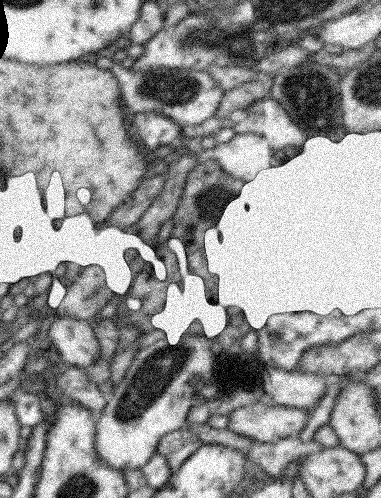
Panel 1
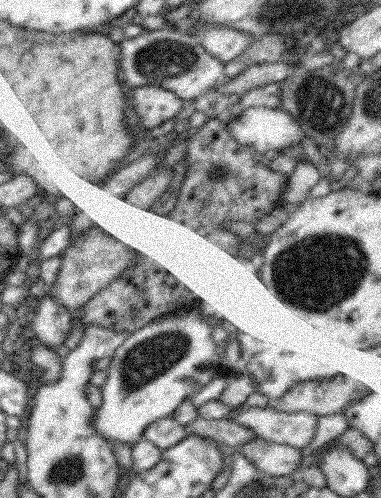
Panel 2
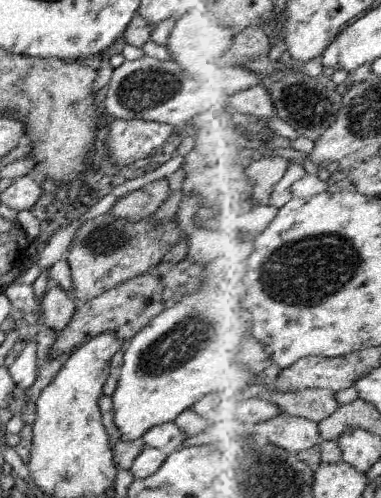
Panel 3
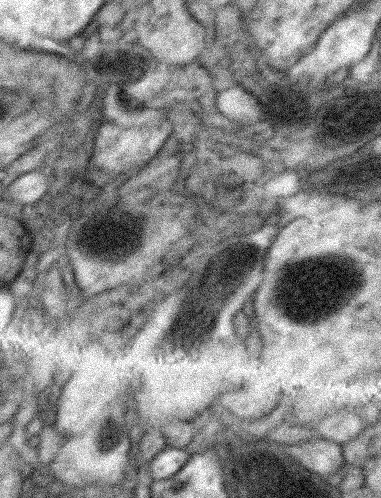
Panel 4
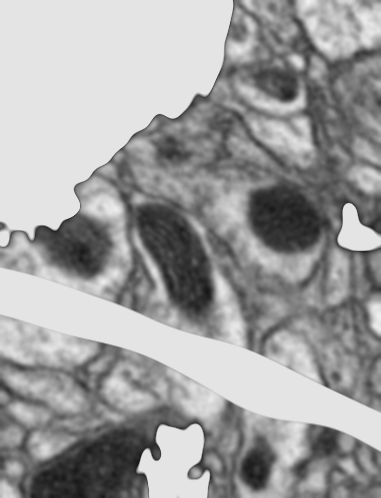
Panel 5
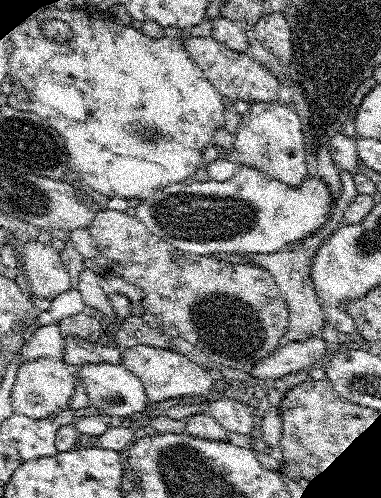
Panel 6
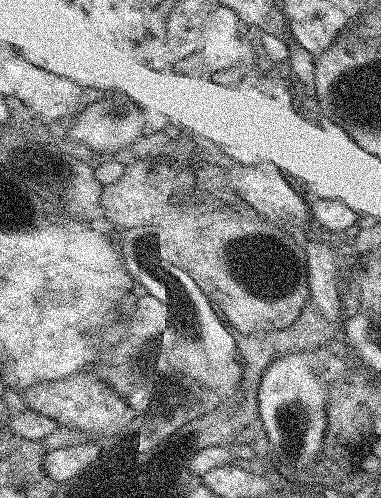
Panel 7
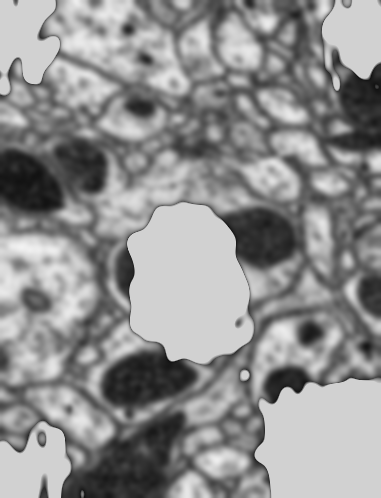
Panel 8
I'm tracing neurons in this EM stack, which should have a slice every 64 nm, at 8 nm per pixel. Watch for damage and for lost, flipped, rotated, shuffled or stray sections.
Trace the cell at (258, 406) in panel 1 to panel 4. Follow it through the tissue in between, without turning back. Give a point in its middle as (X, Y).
(341, 428)

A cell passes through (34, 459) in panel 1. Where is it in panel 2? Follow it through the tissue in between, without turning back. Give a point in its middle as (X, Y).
(6, 494)

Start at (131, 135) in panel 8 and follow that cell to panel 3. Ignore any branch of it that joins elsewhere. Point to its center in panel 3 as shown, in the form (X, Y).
(255, 102)

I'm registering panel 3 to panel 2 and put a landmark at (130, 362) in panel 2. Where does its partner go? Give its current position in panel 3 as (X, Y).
(140, 362)

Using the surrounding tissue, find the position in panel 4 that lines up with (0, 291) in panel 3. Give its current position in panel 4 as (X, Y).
(3, 288)

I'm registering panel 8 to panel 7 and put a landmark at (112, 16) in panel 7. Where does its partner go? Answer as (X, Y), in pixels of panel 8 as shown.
(123, 38)

